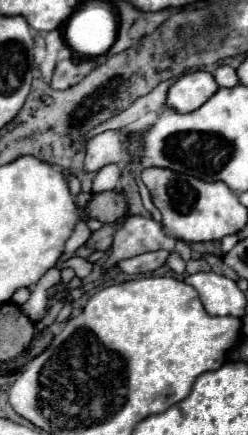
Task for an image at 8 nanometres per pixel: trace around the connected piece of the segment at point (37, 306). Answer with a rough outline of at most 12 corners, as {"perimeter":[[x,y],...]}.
{"perimeter":[[56,266],[34,286],[22,304],[34,322],[48,314],[48,292],[60,284]]}

